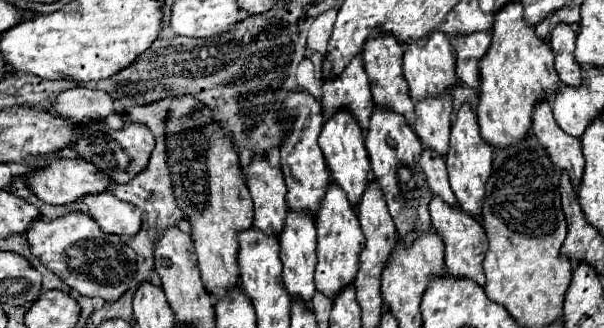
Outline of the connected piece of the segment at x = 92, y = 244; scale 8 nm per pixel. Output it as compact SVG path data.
M71 211L57 219L37 217L25 235L31 253L35 253L37 259L63 283L85 297L115 301L129 289L131 279L137 271L137 255L127 245L125 237L103 233L99 225L81 211Z

